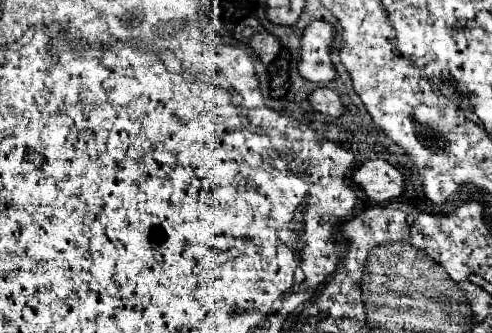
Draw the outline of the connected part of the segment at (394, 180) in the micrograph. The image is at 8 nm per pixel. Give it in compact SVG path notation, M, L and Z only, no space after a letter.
M385 160L355 161L355 172L351 172L351 182L359 184L359 193L364 191L370 202L381 203L395 200L405 190L403 174Z

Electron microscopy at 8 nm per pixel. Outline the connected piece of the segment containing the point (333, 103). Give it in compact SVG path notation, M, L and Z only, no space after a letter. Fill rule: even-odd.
M317 88L309 96L309 100L311 100L313 110L317 110L317 112L321 112L325 116L331 116L331 118L339 118L343 114L343 110L345 110L339 94L329 90L329 88Z

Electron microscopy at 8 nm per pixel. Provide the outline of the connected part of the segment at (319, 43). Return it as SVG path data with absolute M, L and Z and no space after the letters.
M311 22L301 40L301 62L299 72L311 82L329 82L337 78L337 70L331 62L331 44L337 30L329 22Z

